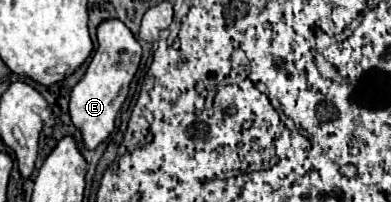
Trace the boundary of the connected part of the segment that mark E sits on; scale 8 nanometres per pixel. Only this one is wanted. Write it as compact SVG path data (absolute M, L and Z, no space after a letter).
M104 20L98 24L98 50L82 76L70 92L70 116L74 126L82 132L88 150L94 150L114 130L116 114L128 96L130 82L138 70L142 48L122 20Z

